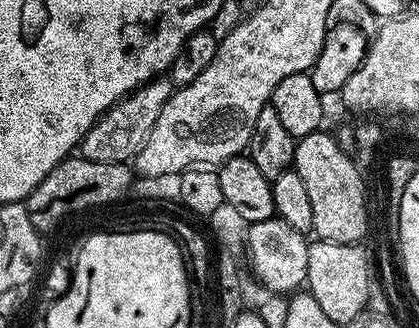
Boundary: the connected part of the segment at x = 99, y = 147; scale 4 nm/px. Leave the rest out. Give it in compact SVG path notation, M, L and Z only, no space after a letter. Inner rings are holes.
M170 77L152 78L150 82L134 90L99 115L99 119L89 128L89 132L79 141L78 153L85 160L104 164L130 163L149 140L149 132L153 132L153 124L157 124L157 116L161 116L161 108L165 108L172 93Z

